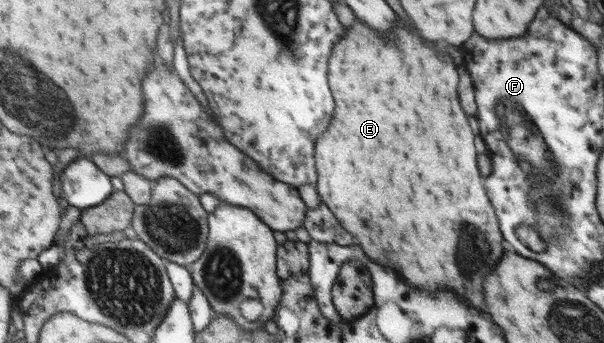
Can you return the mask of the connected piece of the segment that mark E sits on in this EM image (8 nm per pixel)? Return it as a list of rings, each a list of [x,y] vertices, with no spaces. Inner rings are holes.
[[[356,19],[346,28],[342,41],[338,41],[334,57],[330,57],[330,89],[336,89],[334,101],[338,101],[338,113],[334,113],[334,121],[330,121],[330,133],[322,133],[318,139],[315,187],[319,199],[335,215],[342,229],[356,237],[362,251],[368,253],[374,263],[392,267],[408,287],[424,291],[454,291],[456,287],[454,293],[458,297],[470,307],[484,311],[482,277],[492,271],[502,255],[502,237],[476,169],[472,131],[466,123],[466,115],[458,107],[456,83],[458,73],[452,59],[440,49],[424,47],[422,39],[404,21],[398,21],[394,41],[386,41]],[[436,225],[442,225],[440,233],[444,231],[444,235],[440,237],[446,237],[444,241],[448,243],[448,249],[444,247],[442,253],[442,271],[440,263],[436,263]]]

